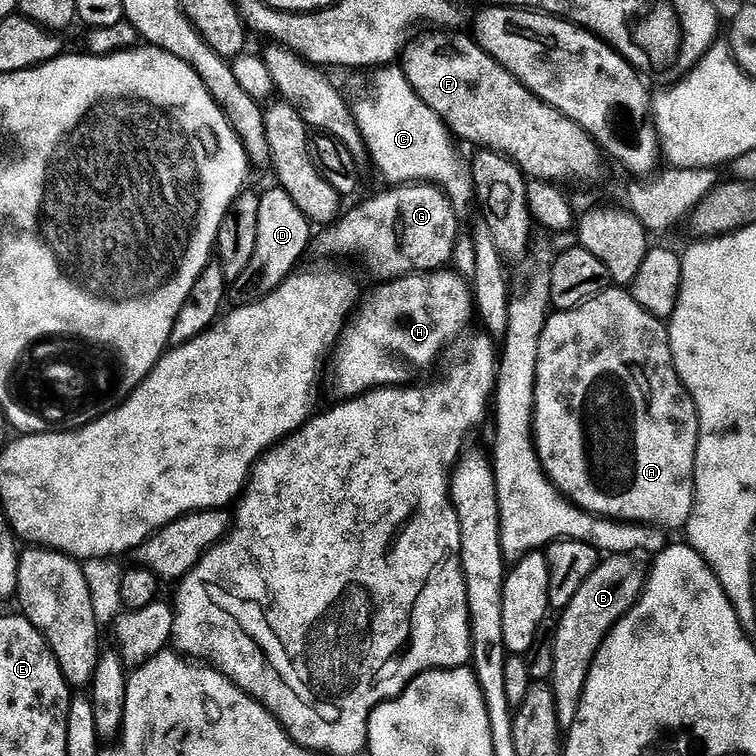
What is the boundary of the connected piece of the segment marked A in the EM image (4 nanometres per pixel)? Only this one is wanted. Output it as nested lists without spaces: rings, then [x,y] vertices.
[[[609,286],[605,292],[600,292],[584,304],[579,304],[577,308],[571,308],[565,312],[553,311],[541,331],[538,352],[548,352],[548,356],[556,356],[556,352],[576,352],[576,356],[580,356],[580,360],[576,360],[576,364],[572,364],[572,360],[568,360],[568,368],[564,368],[564,364],[560,364],[560,360],[548,360],[548,368],[544,368],[544,364],[540,362],[537,363],[536,384],[552,384],[552,380],[576,380],[576,384],[564,384],[564,388],[552,388],[552,396],[548,396],[548,392],[544,392],[544,388],[536,388],[535,436],[544,436],[544,428],[548,428],[548,424],[552,424],[552,420],[556,420],[556,432],[560,432],[560,436],[572,436],[572,440],[564,440],[564,444],[560,444],[560,448],[556,448],[556,452],[564,452],[564,456],[580,456],[580,452],[588,452],[588,448],[592,448],[592,452],[596,452],[596,460],[592,460],[592,464],[588,464],[588,472],[584,472],[584,468],[580,468],[580,464],[556,464],[556,468],[552,468],[552,464],[548,464],[544,470],[552,483],[576,507],[595,513],[599,517],[631,521],[634,524],[649,524],[665,530],[683,529],[687,525],[688,519],[692,517],[692,507],[696,501],[696,451],[700,437],[700,415],[696,409],[696,403],[692,400],[692,395],[684,389],[684,384],[676,373],[665,321],[642,310],[642,306],[638,306],[638,302],[634,302],[631,291],[620,286]]]

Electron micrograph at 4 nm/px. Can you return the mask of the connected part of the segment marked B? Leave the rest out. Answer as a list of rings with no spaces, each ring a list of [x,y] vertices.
[[[613,554],[605,557],[597,565],[596,569],[588,575],[586,582],[579,587],[572,601],[559,613],[560,621],[555,621],[554,670],[550,677],[550,683],[561,729],[567,730],[571,728],[572,723],[576,720],[576,715],[582,702],[582,694],[586,690],[586,682],[592,669],[592,663],[598,654],[598,650],[604,645],[604,639],[612,633],[614,625],[631,608],[636,607],[636,603],[644,591],[644,585],[647,583],[647,573],[636,559],[638,558],[629,554]]]

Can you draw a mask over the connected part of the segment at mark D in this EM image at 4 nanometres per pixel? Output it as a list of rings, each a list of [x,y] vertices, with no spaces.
[[[273,186],[268,193],[260,196],[258,206],[258,242],[254,246],[254,256],[242,274],[231,281],[226,296],[236,306],[251,304],[272,293],[279,284],[293,275],[296,262],[303,256],[304,250],[312,240],[313,225],[294,206],[294,198],[286,194],[283,188]]]

